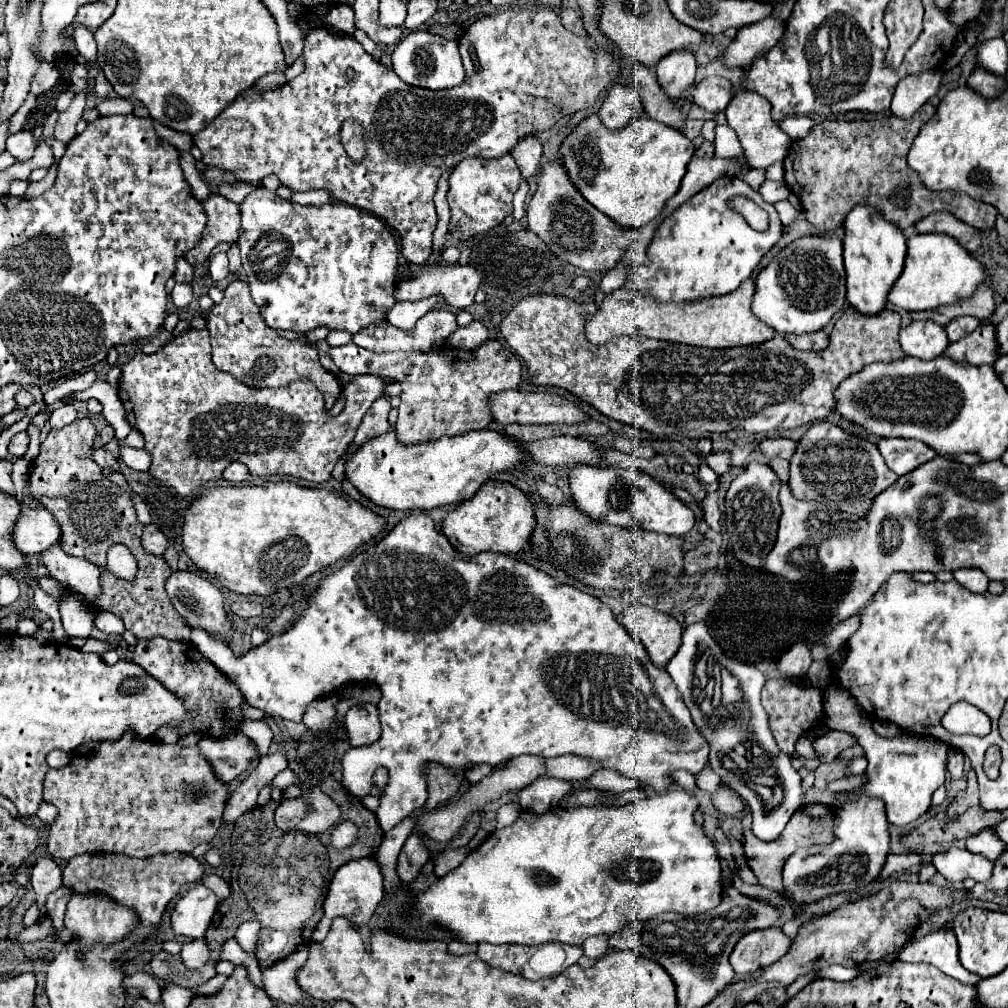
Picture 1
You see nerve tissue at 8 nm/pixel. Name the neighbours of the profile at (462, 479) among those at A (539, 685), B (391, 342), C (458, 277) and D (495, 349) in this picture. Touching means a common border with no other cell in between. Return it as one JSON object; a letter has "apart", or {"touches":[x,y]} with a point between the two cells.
{"A":{"touches":[417,511]},"B":"apart","C":"apart","D":{"touches":[435,438]}}

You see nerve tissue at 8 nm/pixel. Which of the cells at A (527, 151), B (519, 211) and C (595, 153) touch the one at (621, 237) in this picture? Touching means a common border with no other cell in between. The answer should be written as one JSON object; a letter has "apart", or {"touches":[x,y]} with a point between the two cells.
{"A":{"touches":[538,175]},"B":{"touches":[527,203]},"C":{"touches":[589,201]}}

